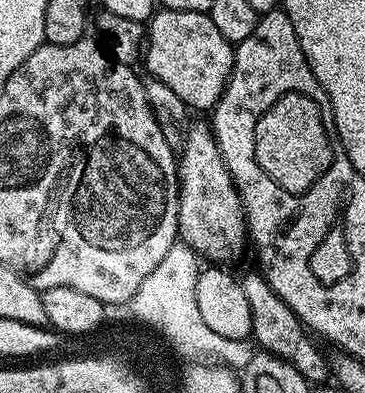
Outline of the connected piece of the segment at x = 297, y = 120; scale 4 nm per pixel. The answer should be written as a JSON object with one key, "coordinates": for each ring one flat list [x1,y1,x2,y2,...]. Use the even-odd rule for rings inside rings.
{"coordinates":[[289,91,286,95,278,97,263,114,257,116,255,157,263,173,267,173,267,177,271,177,271,181,275,181,275,184,286,184,291,189,315,185,315,180,319,178,319,169,324,169,331,158,331,144,327,141,329,130,330,128,323,125,323,117,319,117,319,105,315,105,311,97,298,91]]}

